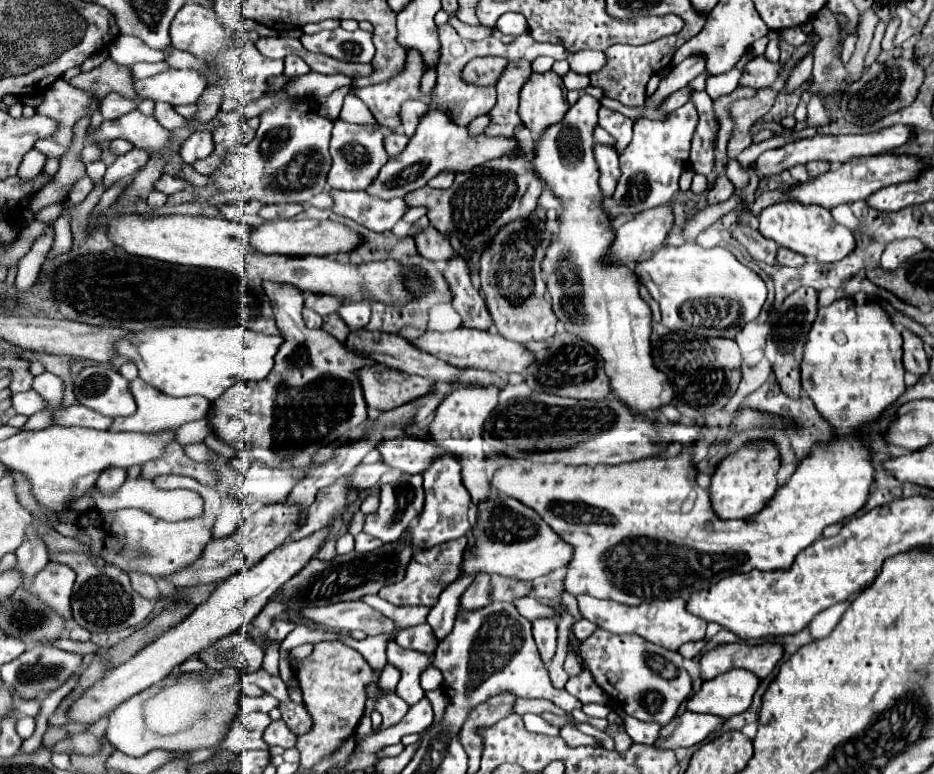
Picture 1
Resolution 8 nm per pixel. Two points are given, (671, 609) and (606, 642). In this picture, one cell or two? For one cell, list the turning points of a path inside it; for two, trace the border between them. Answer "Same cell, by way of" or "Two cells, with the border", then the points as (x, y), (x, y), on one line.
Two cells, with the border (597, 628), (606, 629), (617, 635), (637, 634), (644, 637), (647, 641), (652, 641), (665, 649), (669, 649), (669, 651), (678, 652)

